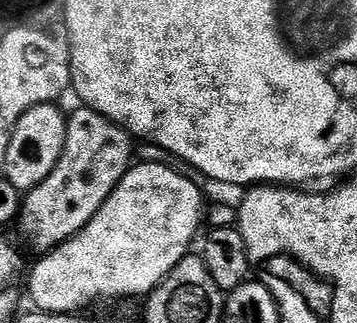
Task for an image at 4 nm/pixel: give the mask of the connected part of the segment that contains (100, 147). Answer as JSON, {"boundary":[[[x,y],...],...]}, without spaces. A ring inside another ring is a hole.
{"boundary":[[[79,106],[75,113],[67,116],[67,137],[61,158],[57,166],[53,166],[53,174],[45,178],[37,187],[26,193],[23,202],[25,220],[31,223],[35,236],[43,244],[58,246],[67,241],[93,218],[102,208],[102,204],[113,194],[115,187],[121,182],[133,164],[133,137],[124,128],[118,128],[112,120],[107,120],[100,112],[86,106]]]}

